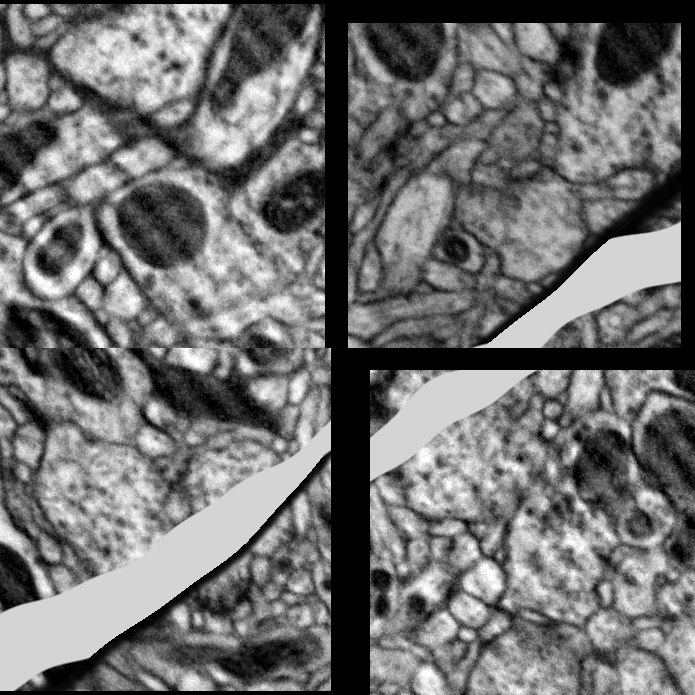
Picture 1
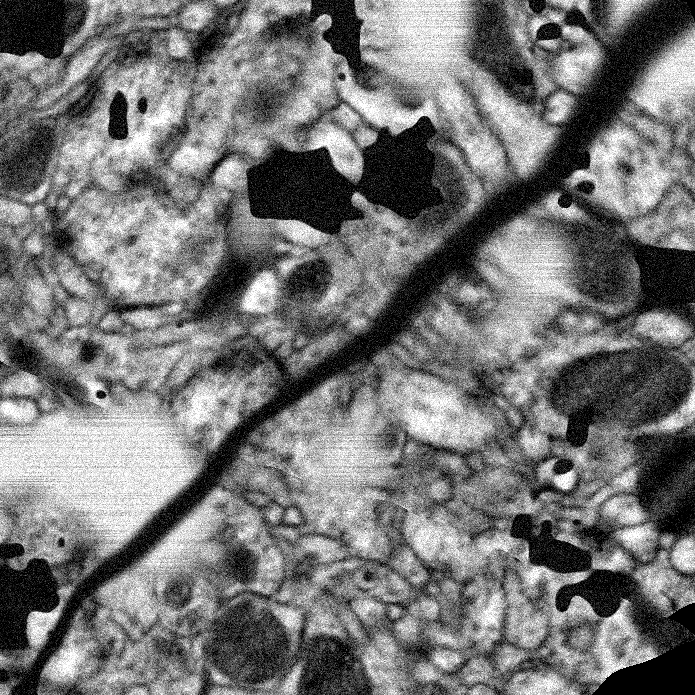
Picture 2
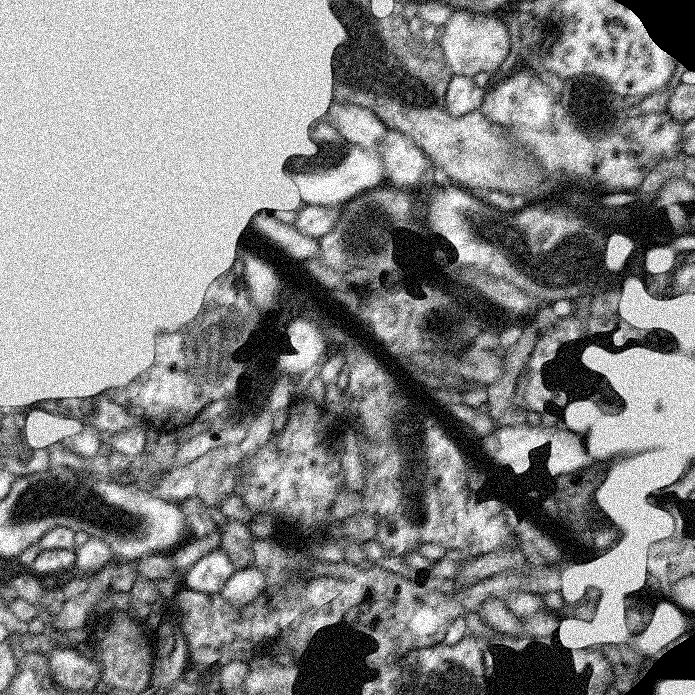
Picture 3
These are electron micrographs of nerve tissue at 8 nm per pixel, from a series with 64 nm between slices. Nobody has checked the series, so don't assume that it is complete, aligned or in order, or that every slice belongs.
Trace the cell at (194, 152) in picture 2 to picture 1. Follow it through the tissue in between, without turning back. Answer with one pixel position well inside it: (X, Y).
(150, 442)

